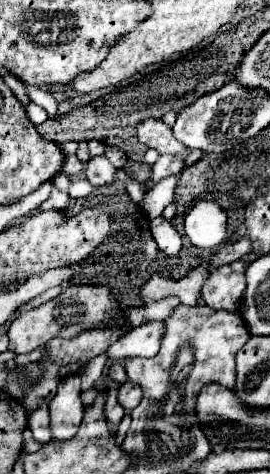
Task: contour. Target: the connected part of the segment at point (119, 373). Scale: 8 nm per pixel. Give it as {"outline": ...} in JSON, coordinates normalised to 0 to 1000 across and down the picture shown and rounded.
{"outline":[[[407,766],[400,770],[400,800],[430,804],[430,808],[459,808],[467,804],[467,783],[444,766]]]}

